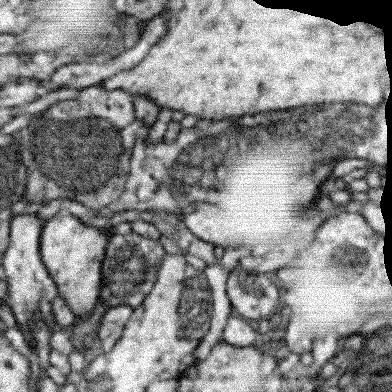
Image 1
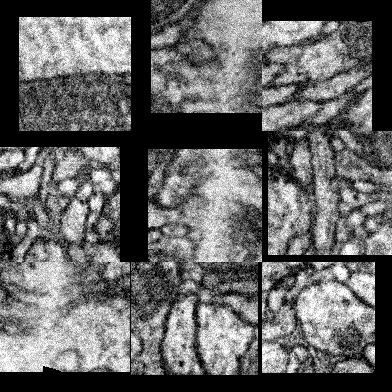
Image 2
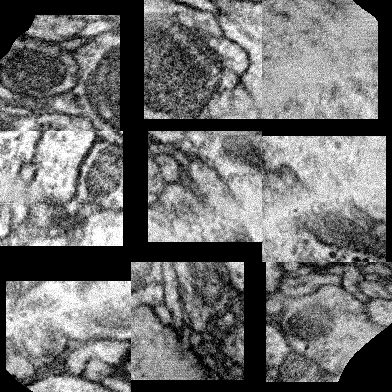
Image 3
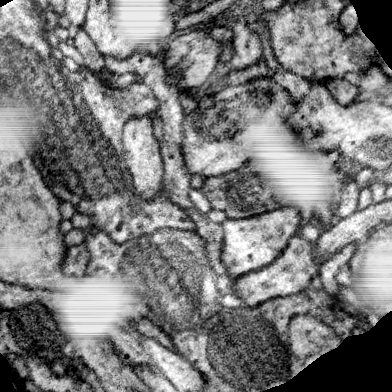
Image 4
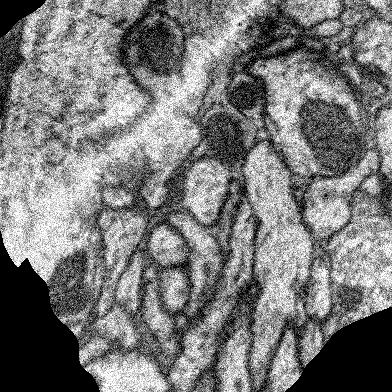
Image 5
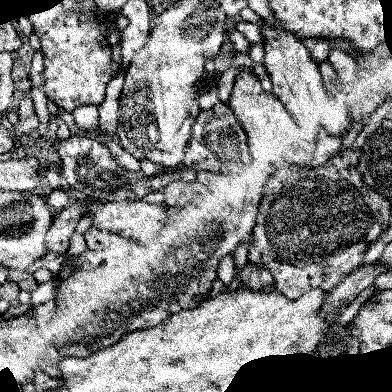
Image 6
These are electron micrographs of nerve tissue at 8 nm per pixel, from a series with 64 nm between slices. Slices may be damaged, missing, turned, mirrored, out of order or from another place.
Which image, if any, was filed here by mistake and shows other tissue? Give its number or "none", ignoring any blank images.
5

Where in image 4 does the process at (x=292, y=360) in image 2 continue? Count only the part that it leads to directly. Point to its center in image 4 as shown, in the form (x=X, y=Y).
(x=249, y=44)

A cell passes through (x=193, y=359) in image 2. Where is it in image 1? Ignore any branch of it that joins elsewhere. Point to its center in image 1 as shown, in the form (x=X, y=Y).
(x=31, y=289)

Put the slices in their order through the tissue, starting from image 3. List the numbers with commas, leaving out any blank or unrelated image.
3, 6, 1, 4, 2

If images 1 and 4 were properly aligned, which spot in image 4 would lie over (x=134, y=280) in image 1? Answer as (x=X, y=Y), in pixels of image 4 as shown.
(x=257, y=182)

